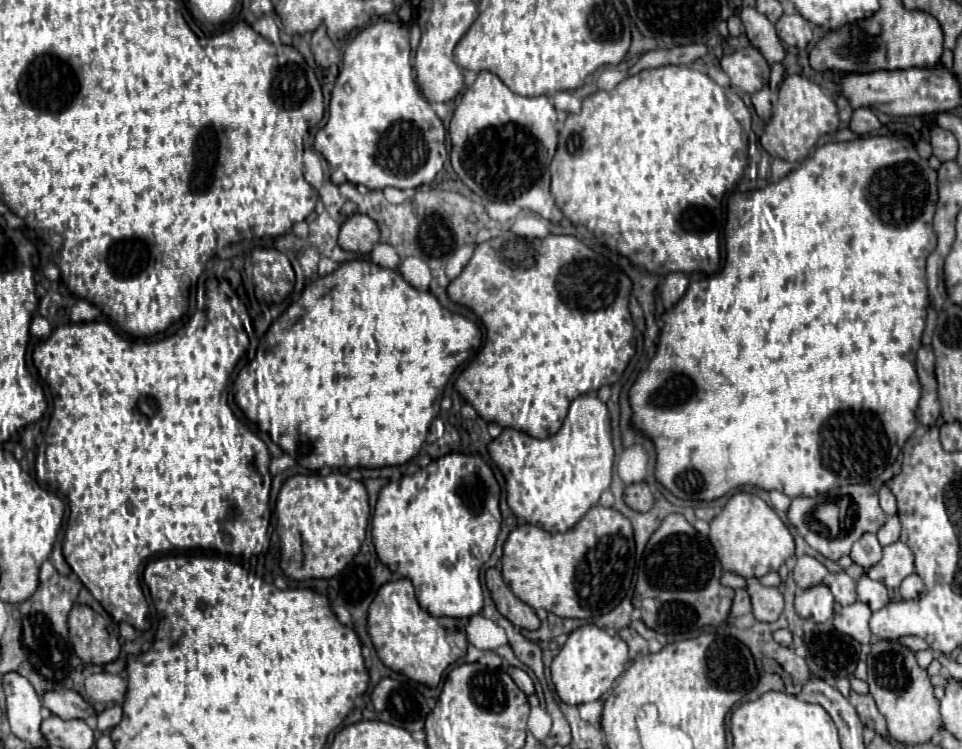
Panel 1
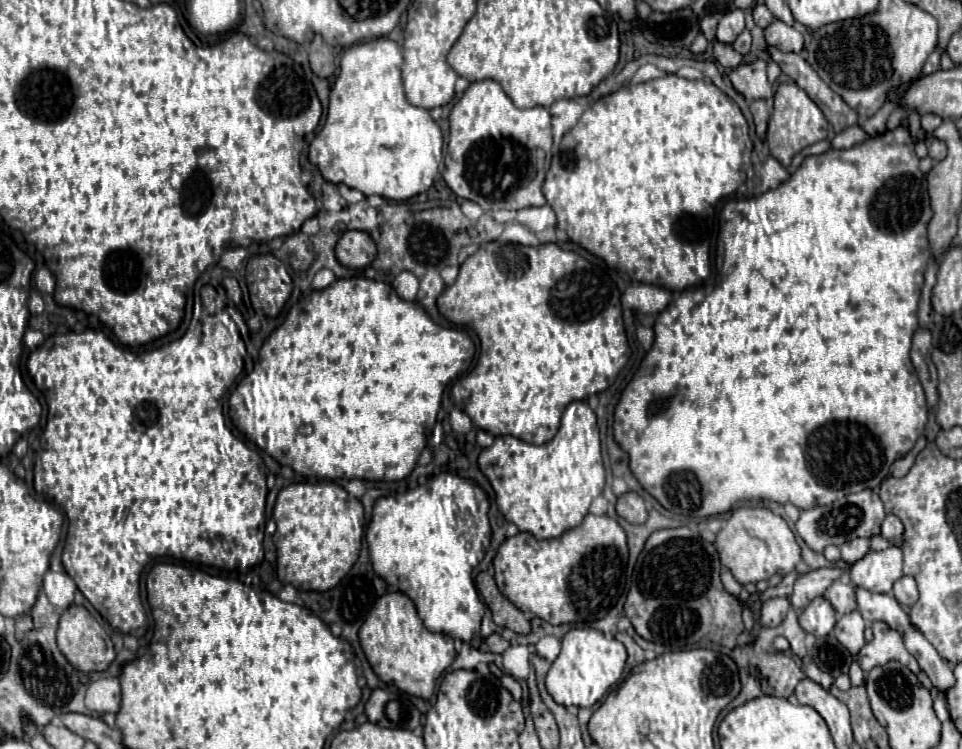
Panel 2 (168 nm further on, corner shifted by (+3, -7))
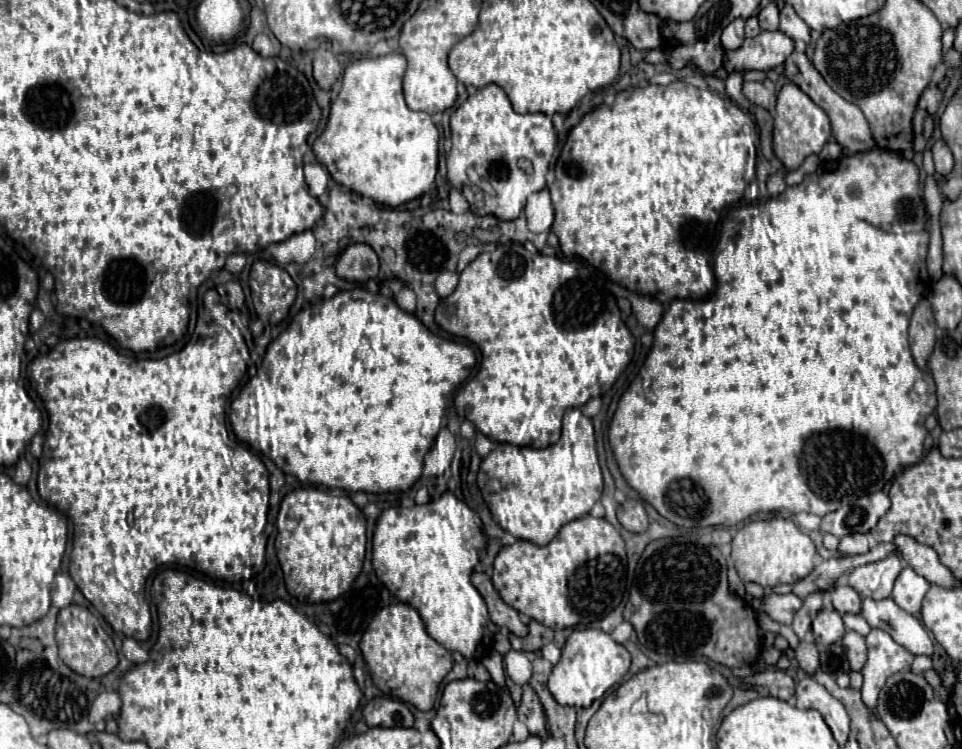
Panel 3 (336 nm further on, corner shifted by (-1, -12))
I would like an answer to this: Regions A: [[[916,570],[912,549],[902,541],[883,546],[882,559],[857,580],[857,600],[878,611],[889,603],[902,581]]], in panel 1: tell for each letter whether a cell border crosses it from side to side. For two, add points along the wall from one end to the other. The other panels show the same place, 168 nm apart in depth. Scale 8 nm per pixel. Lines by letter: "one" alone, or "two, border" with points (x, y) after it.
A: two, border (865, 574), (879, 580), (891, 591)

